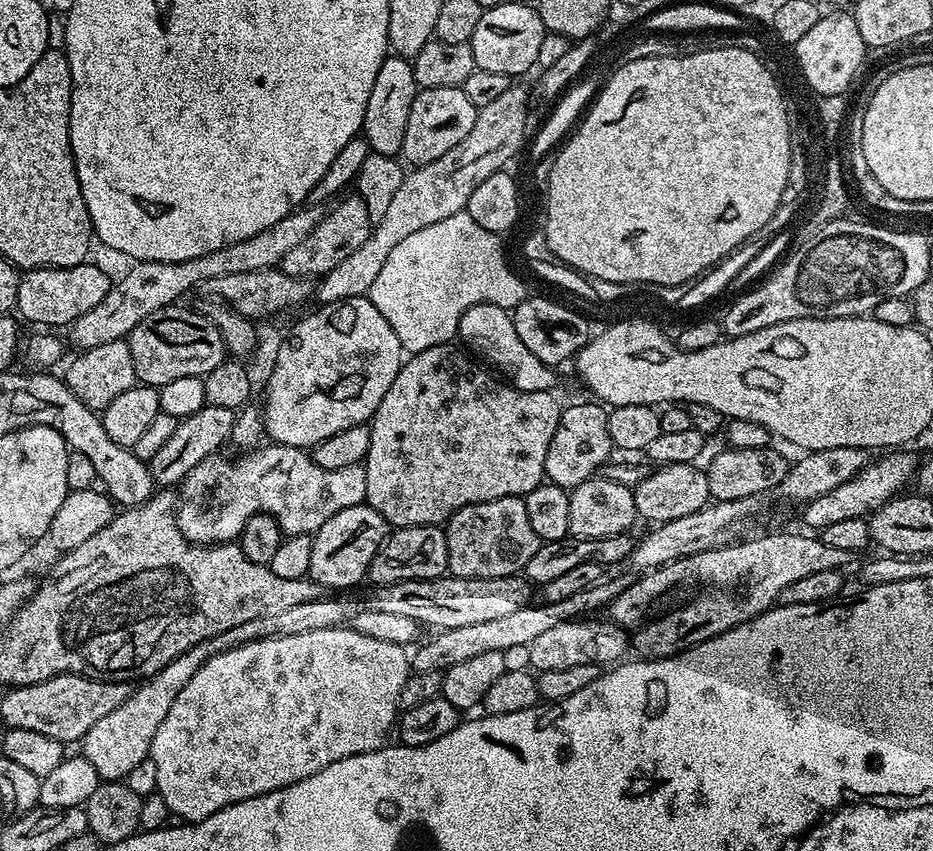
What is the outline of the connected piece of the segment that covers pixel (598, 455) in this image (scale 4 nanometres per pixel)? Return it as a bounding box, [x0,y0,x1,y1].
[545,403,614,488]

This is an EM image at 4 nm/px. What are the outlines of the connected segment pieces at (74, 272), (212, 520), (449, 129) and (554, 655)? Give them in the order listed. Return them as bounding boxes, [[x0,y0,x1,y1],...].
[[15,262,113,326],[174,442,366,544],[402,87,477,166],[528,618,629,673]]

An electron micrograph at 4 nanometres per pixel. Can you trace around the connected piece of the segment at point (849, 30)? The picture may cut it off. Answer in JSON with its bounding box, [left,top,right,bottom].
[794,11,866,92]

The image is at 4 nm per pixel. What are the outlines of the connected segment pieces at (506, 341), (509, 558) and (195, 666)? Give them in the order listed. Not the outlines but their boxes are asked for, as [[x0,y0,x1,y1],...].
[[458,303,555,393],[443,496,542,578],[82,594,362,781]]

